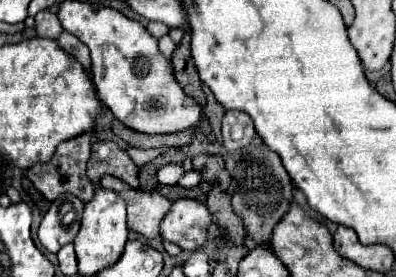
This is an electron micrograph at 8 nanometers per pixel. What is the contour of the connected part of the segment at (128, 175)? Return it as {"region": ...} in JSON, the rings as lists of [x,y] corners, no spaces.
{"region":[[[97,142],[87,164],[87,176],[93,184],[99,184],[101,176],[111,174],[127,182],[131,188],[139,188],[139,168],[115,142]]]}

